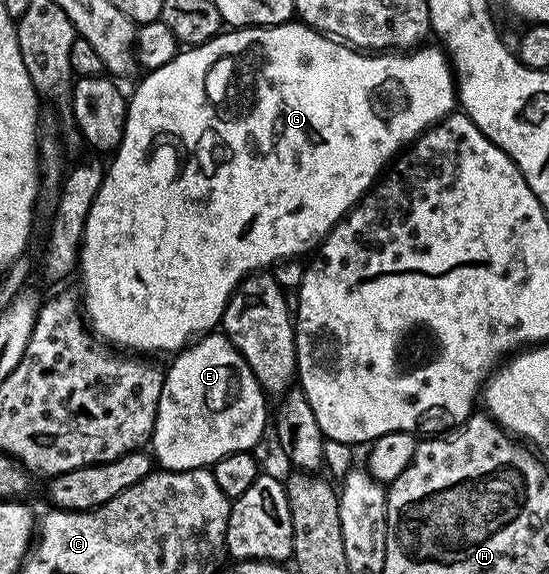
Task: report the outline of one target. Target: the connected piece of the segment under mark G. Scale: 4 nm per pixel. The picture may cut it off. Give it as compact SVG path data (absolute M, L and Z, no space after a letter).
M287 23L284 25L267 25L265 27L234 27L229 31L223 31L213 37L208 43L183 48L172 59L172 63L164 63L164 67L156 67L145 74L146 78L139 83L128 97L126 107L126 126L122 132L122 142L119 143L116 152L113 154L114 162L108 165L102 178L102 186L92 203L92 211L88 211L88 223L84 223L84 235L82 236L82 248L78 251L77 272L82 273L82 293L80 292L80 304L84 310L85 320L95 337L101 339L107 346L118 351L129 351L134 355L154 355L150 353L177 354L186 348L195 339L203 336L207 331L213 330L222 324L222 312L230 302L230 297L235 289L246 280L247 277L259 272L269 270L279 263L291 259L301 258L301 253L317 250L322 244L323 237L327 237L332 227L354 208L372 186L383 176L384 170L399 156L421 133L443 121L456 109L456 78L450 64L450 58L446 56L441 48L426 49L419 47L409 51L359 51L345 43L339 43L335 38L326 36L325 33L318 33L315 29L309 29L301 23Z

